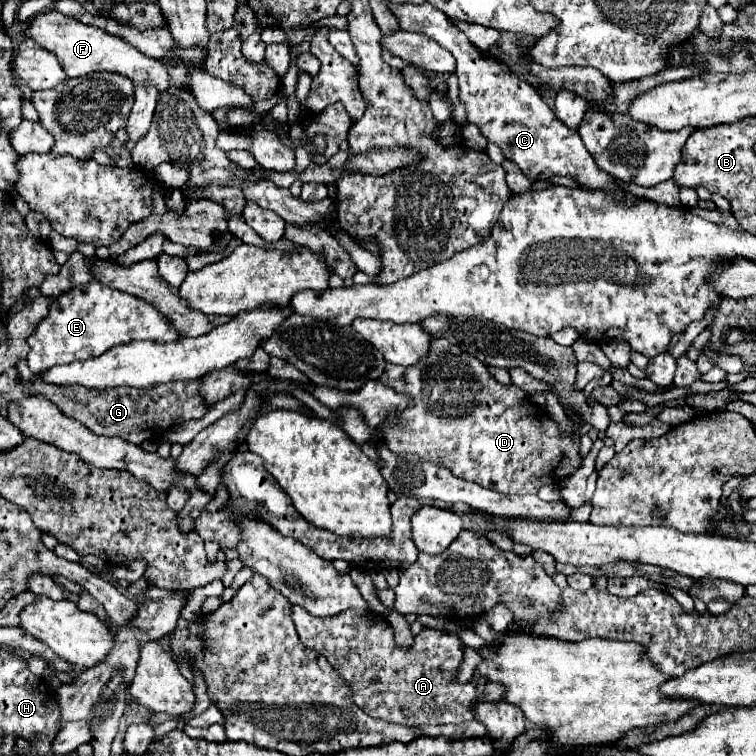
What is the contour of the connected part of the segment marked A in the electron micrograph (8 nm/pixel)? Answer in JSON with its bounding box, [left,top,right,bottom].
[292,606,486,726]

